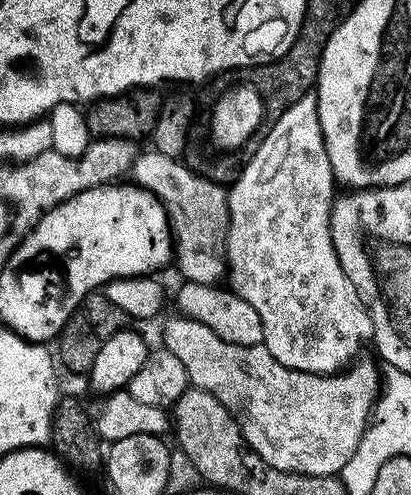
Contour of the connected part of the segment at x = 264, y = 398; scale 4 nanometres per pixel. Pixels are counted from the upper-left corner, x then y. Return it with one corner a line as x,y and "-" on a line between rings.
173,314
173,317
166,322
165,340
163,340
163,344
164,347
171,350
171,354
175,354
175,358
179,358
179,362
183,362
183,370
187,370
190,385
211,393
226,410
233,413
233,415
237,417
237,425
241,428
241,433
244,434
249,447
254,448
254,450
259,453
263,458
263,462
275,466
277,470
298,472
299,474
307,474
308,476
337,476
341,468
347,465
347,460
355,453
355,448
359,444
361,436
364,434
366,428
369,427
374,404
378,400
378,395
382,389
382,373
380,371
377,373
376,366
373,365
371,361
364,360
364,358
358,358
352,361
344,370
332,374
291,370
287,366
283,366
279,363
263,346
228,344
223,338
219,338
219,334
215,334
215,330
203,326
203,322
192,320
191,317
182,316
180,314

